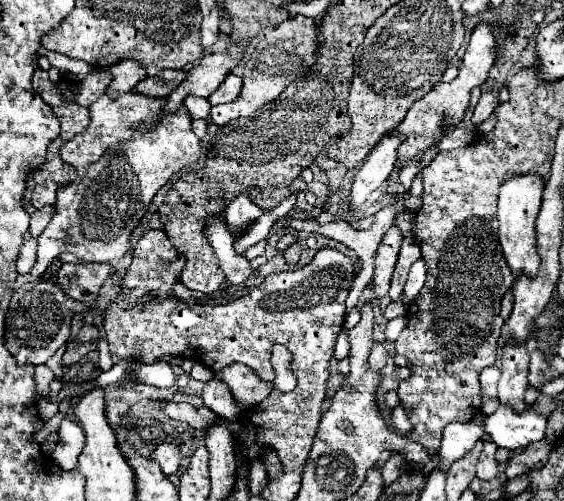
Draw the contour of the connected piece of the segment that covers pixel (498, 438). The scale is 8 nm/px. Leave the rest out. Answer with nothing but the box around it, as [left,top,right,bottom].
[483,406,547,450]

